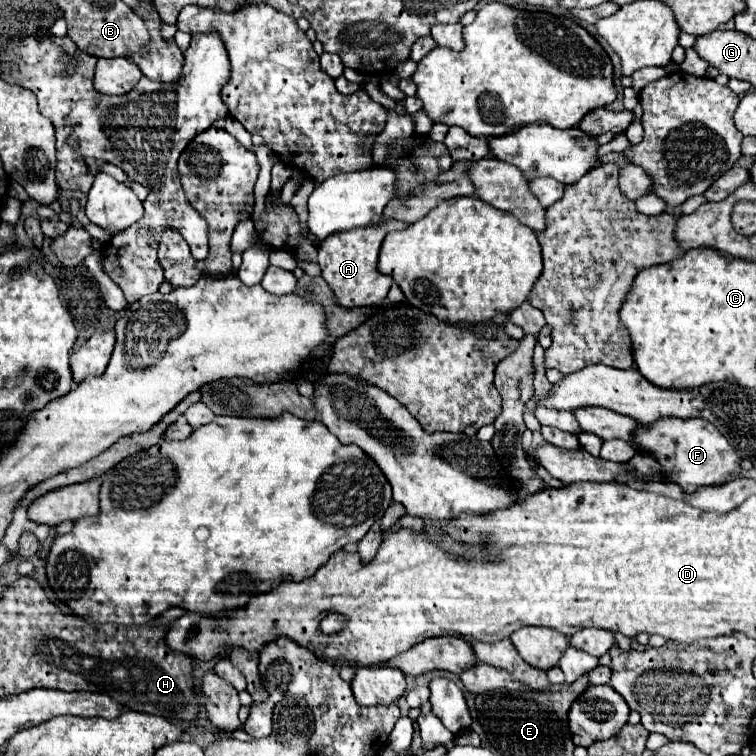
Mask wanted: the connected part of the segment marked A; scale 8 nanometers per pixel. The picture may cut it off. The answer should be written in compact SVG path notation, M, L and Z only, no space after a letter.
M385 220L381 224L357 228L357 230L345 230L327 236L319 244L319 266L321 266L321 276L325 282L331 286L331 290L337 296L337 304L345 308L353 306L379 306L387 298L387 292L393 284L393 278L387 274L381 274L377 270L377 260L379 260L379 250L385 240L385 234L391 230L401 230L405 228L403 222L399 220Z

